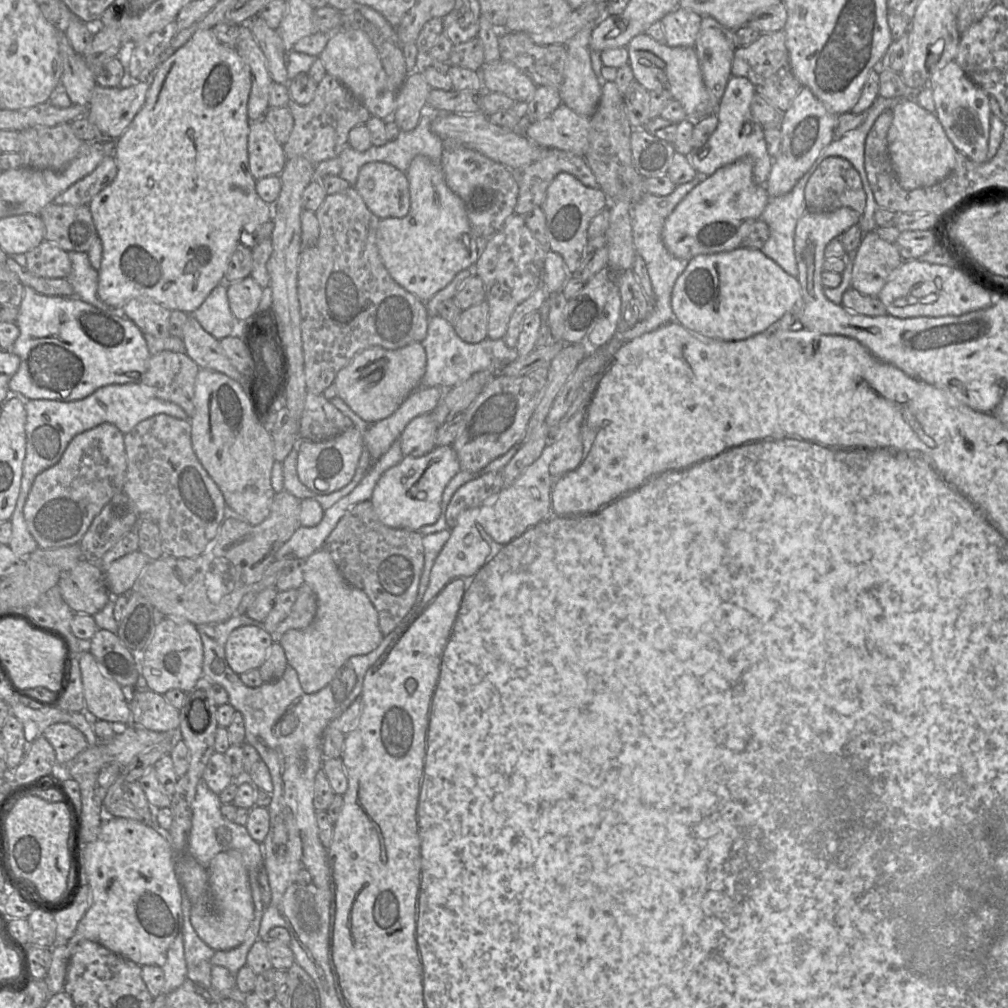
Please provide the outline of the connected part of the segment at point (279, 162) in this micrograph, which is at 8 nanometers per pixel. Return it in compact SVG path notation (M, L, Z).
M263 117L249 123L247 151L250 171L256 180L268 176L277 176L285 167L287 156L283 145L276 140L273 131Z

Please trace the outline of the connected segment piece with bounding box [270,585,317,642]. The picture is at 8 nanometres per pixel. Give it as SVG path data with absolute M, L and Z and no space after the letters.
M303 585L298 589L298 596L288 616L270 632L274 642L278 642L287 631L307 628L313 621L317 611L315 594Z

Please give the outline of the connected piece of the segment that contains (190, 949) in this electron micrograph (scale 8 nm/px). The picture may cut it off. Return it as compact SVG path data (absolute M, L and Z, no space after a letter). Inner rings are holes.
M183 918L182 924L186 977L203 989L211 987L211 962L215 950L202 941L195 932L189 918Z

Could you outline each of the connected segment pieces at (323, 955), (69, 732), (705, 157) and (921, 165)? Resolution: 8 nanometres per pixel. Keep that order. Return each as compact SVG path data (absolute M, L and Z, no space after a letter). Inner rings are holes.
M238 613L227 620L221 622L213 622L213 623L206 623L202 625L198 625L198 631L201 636L201 640L203 643L203 651L204 651L204 658L203 658L203 676L206 677L210 682L215 682L221 685L227 691L229 695L229 704L231 704L236 711L240 712L243 716L244 723L245 723L245 743L253 746L257 752L259 753L261 760L265 762L269 769L269 773L273 783L273 792L272 792L272 801L270 805L267 807L269 816L270 816L270 830L265 838L265 840L261 843L262 845L262 854L263 854L263 868L267 874L269 888L271 892L271 900L268 906L265 907L263 910L260 919L259 919L259 927L257 933L259 932L259 939L263 940L265 943L273 940L267 936L267 933L270 929L274 927L282 927L288 930L291 935L291 942L293 944L293 939L295 939L295 934L299 938L300 942L304 944L308 950L308 953L311 959L320 966L321 970L329 970L332 975L332 981L334 981L331 964L330 964L330 947L331 947L331 935L332 935L332 928L333 928L333 920L334 920L334 891L333 891L333 884L332 884L332 872L331 872L331 863L329 858L329 853L327 847L325 847L322 841L319 838L319 829L316 820L316 809L313 804L314 798L314 783L315 778L319 772L321 772L323 762L326 759L322 752L322 739L325 732L325 729L329 725L329 723L339 714L338 703L334 698L334 694L330 687L325 687L315 693L306 693L300 686L297 672L288 666L280 679L274 682L264 682L259 687L249 687L246 686L241 678L240 675L237 674L232 668L229 666L226 655L225 655L225 644L230 635L230 633L240 627L246 625L256 625L262 626L262 622L258 622L253 620L245 613Z
M68 723L49 726L43 736L53 746L59 764L66 764L90 746L85 735Z
M732 75L730 77L715 112L718 118L717 128L703 146L694 148L688 155L692 166L698 173L710 176L723 166L741 158L749 158L752 163L754 182L759 185L766 184L773 158L767 151L763 128L751 113L750 105L755 94L754 86L750 80L741 76Z
M914 99L898 102L892 109L893 119L887 133L887 146L899 184L905 190L933 186L948 177L955 167L957 149L947 137L943 126L934 112L921 107Z

